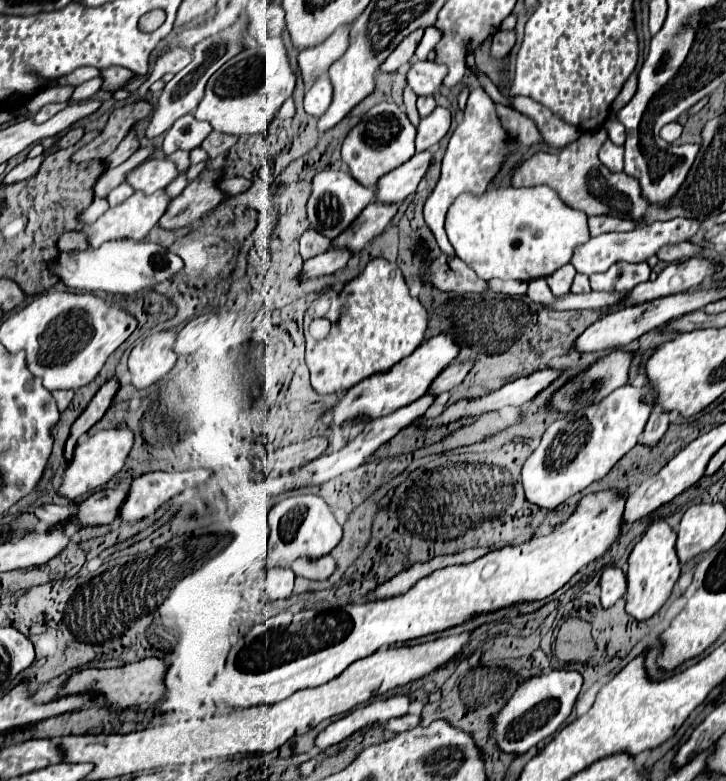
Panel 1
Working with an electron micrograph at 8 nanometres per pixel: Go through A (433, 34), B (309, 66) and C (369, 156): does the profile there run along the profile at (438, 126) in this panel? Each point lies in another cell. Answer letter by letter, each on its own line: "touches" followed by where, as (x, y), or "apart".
A: apart
B: apart
C: touches (414, 139)

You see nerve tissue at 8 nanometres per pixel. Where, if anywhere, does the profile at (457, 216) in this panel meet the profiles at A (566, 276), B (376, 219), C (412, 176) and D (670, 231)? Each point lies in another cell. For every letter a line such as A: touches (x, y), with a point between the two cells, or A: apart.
A: touches (559, 268)
B: apart
C: apart
D: touches (578, 247)

